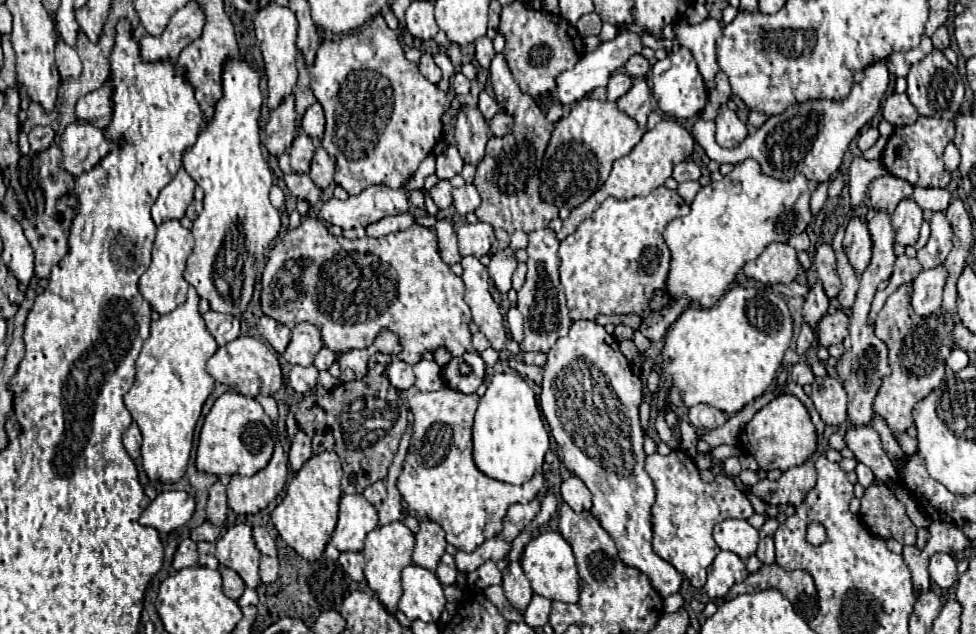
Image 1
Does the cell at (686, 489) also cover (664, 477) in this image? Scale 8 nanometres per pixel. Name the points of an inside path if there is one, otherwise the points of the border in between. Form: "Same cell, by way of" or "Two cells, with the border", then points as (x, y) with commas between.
Same cell, by way of (671, 492)

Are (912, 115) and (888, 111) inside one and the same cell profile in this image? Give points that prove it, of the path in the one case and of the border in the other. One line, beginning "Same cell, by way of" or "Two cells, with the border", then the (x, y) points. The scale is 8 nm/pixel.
Same cell, by way of (900, 108)

